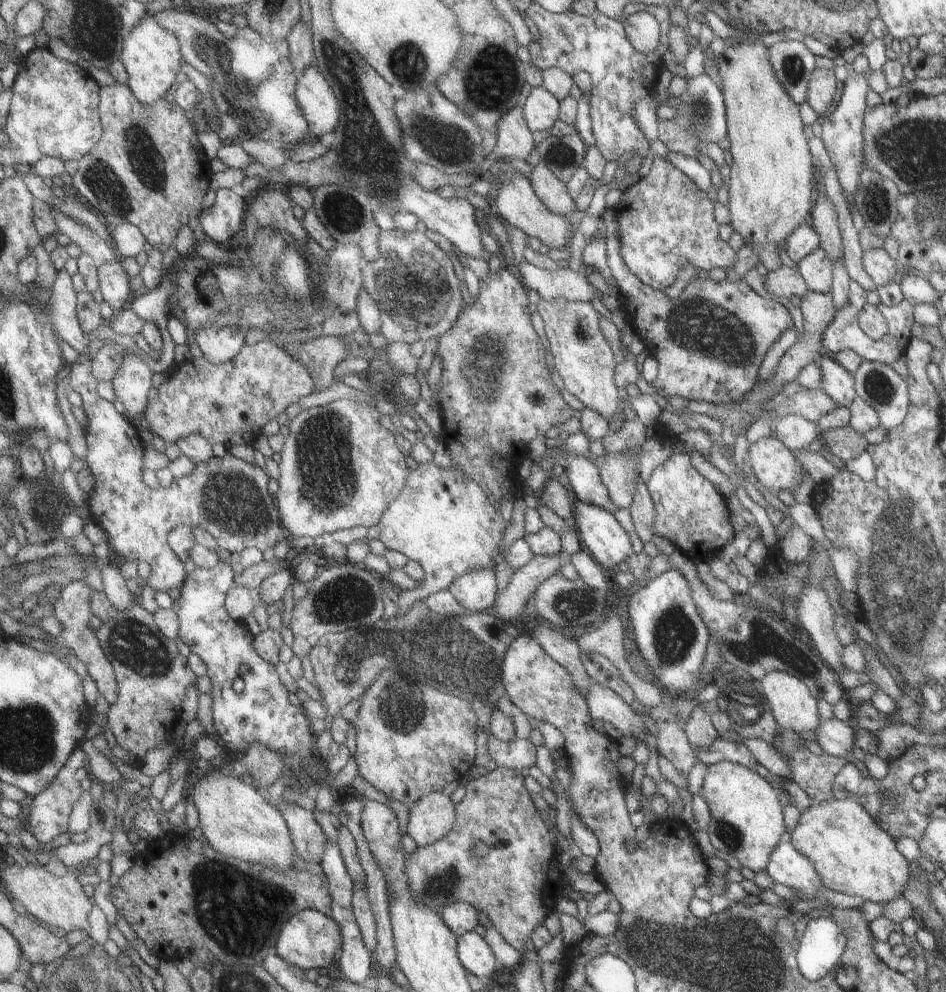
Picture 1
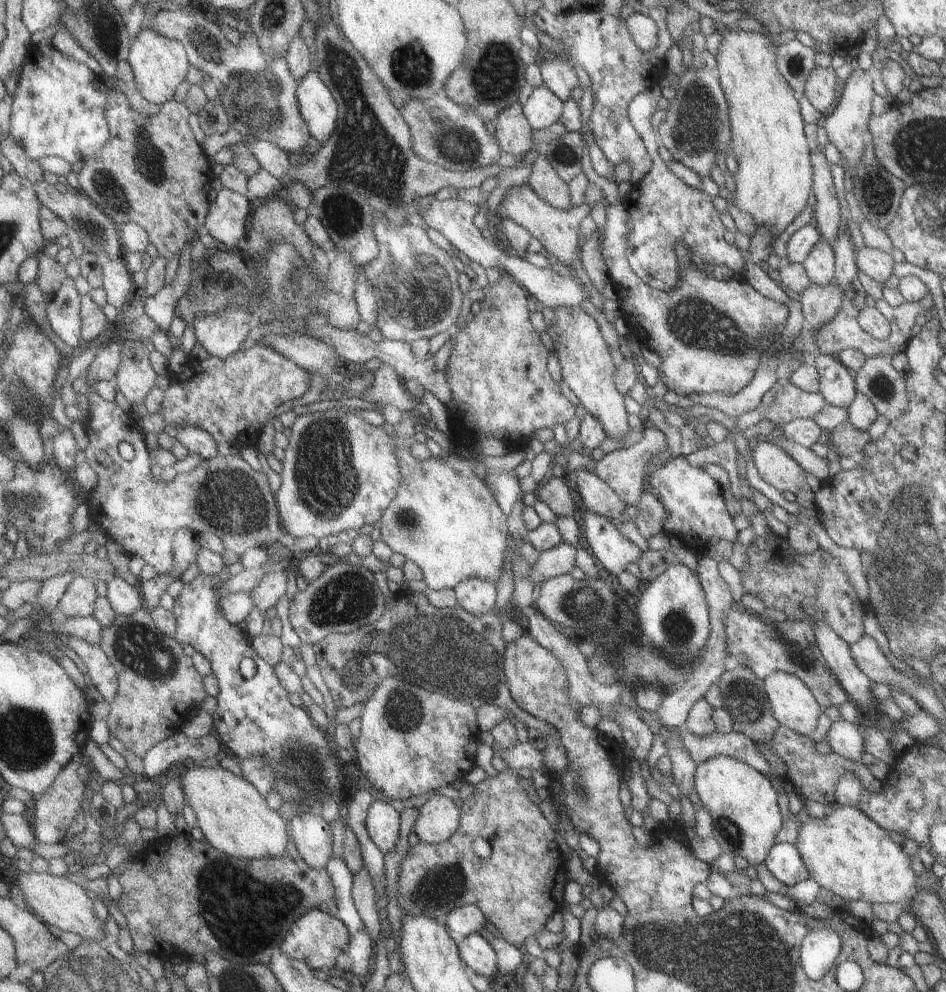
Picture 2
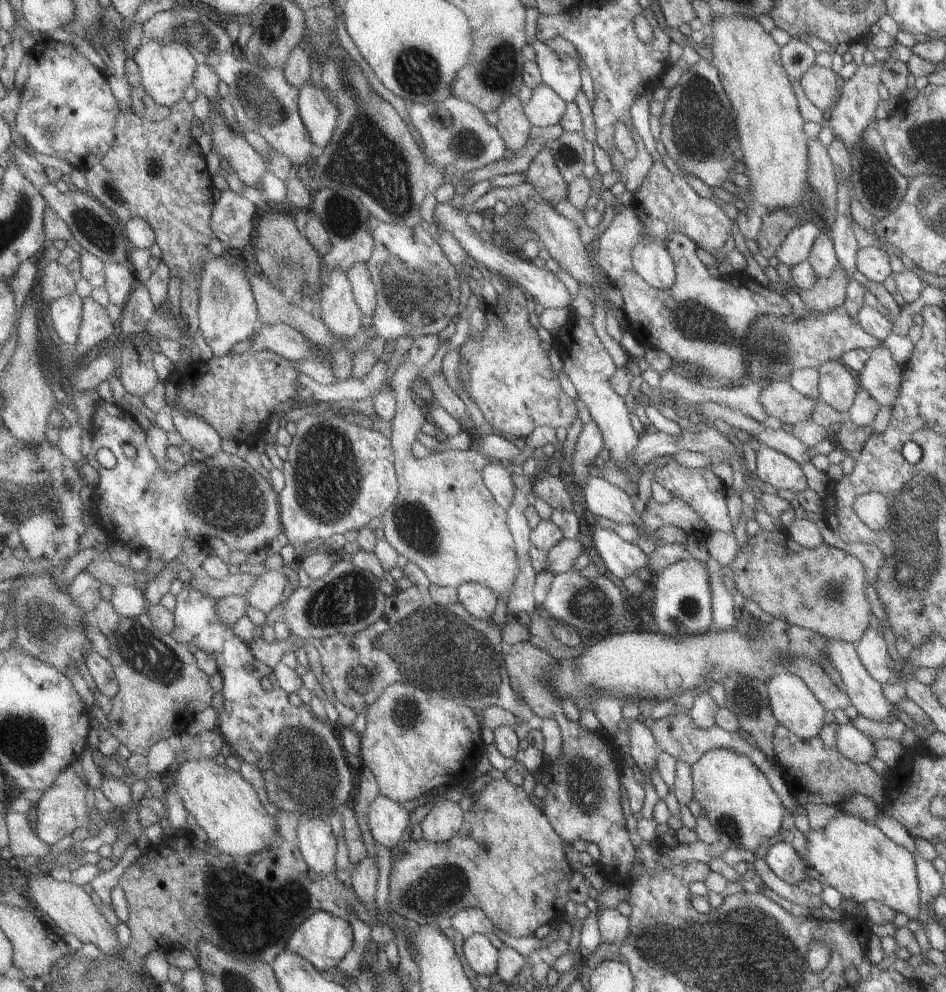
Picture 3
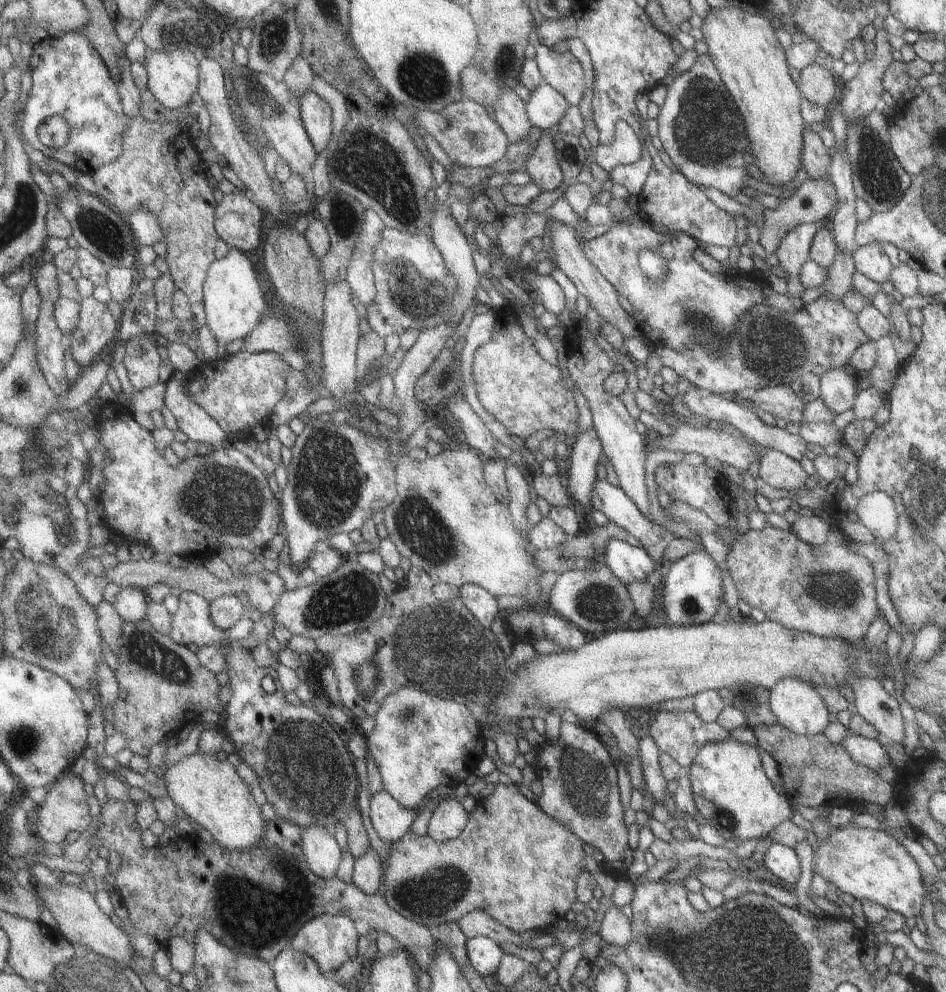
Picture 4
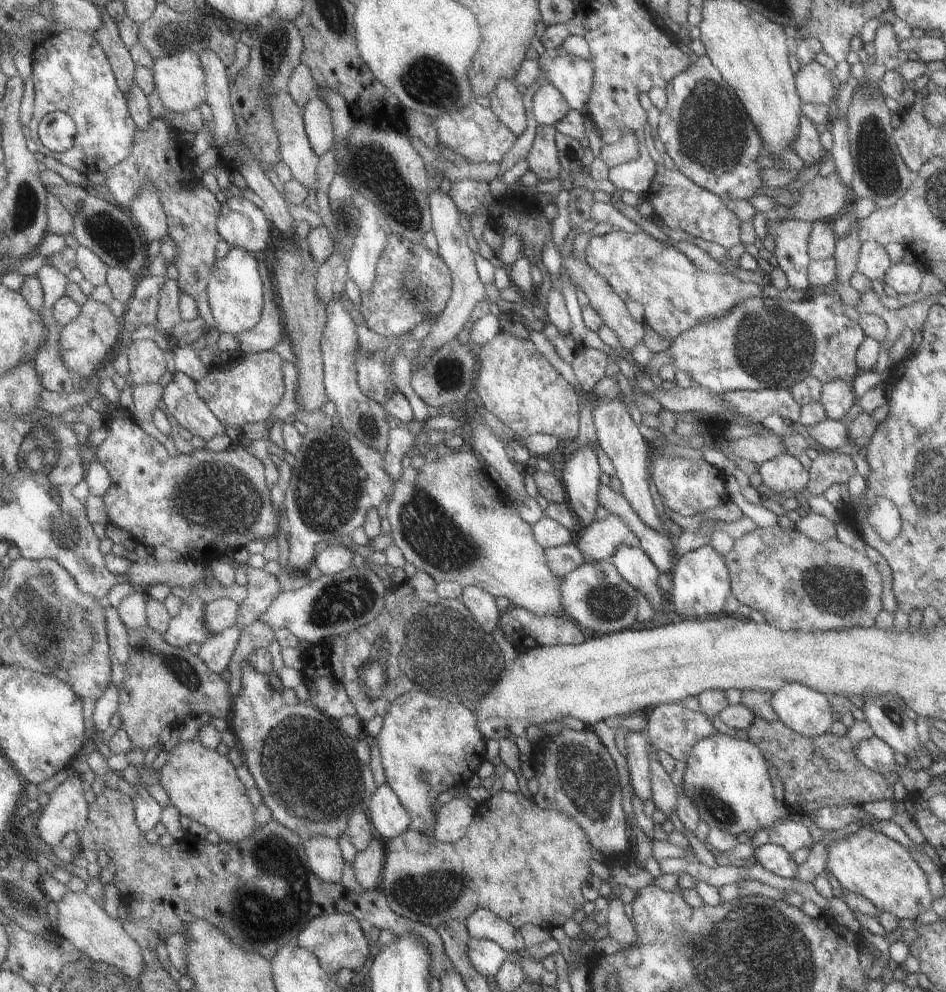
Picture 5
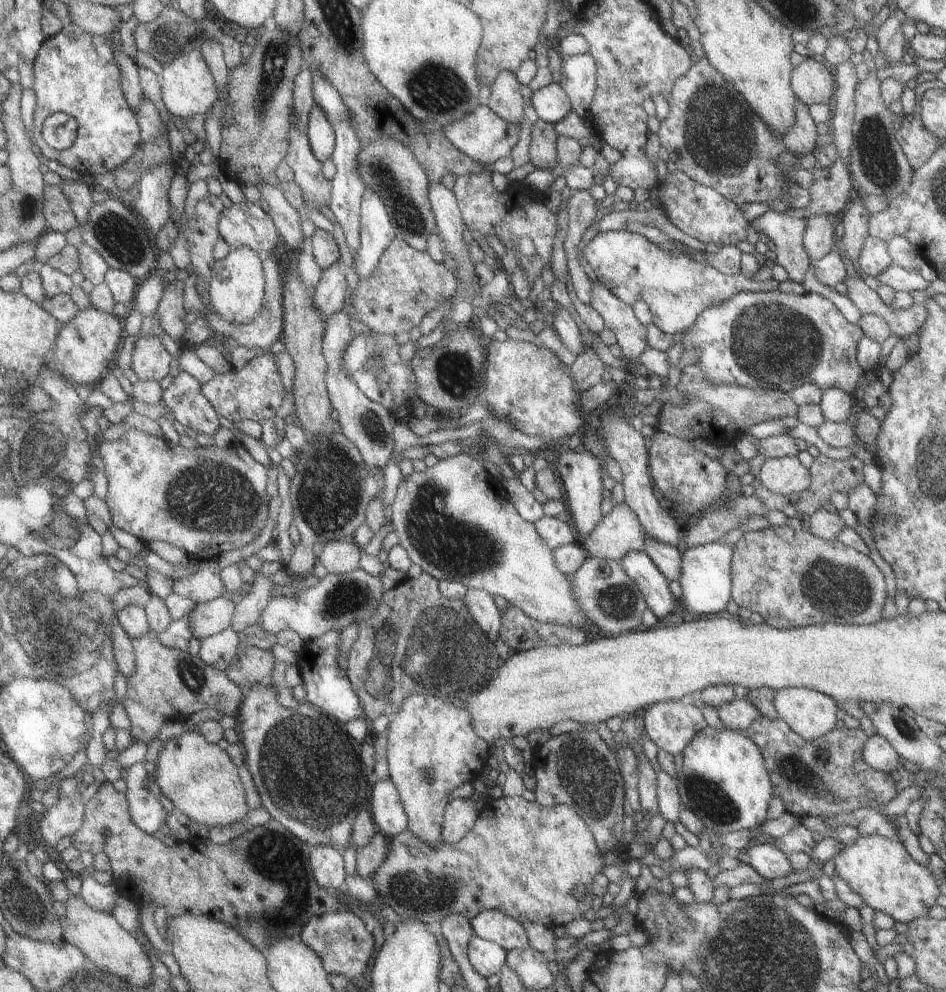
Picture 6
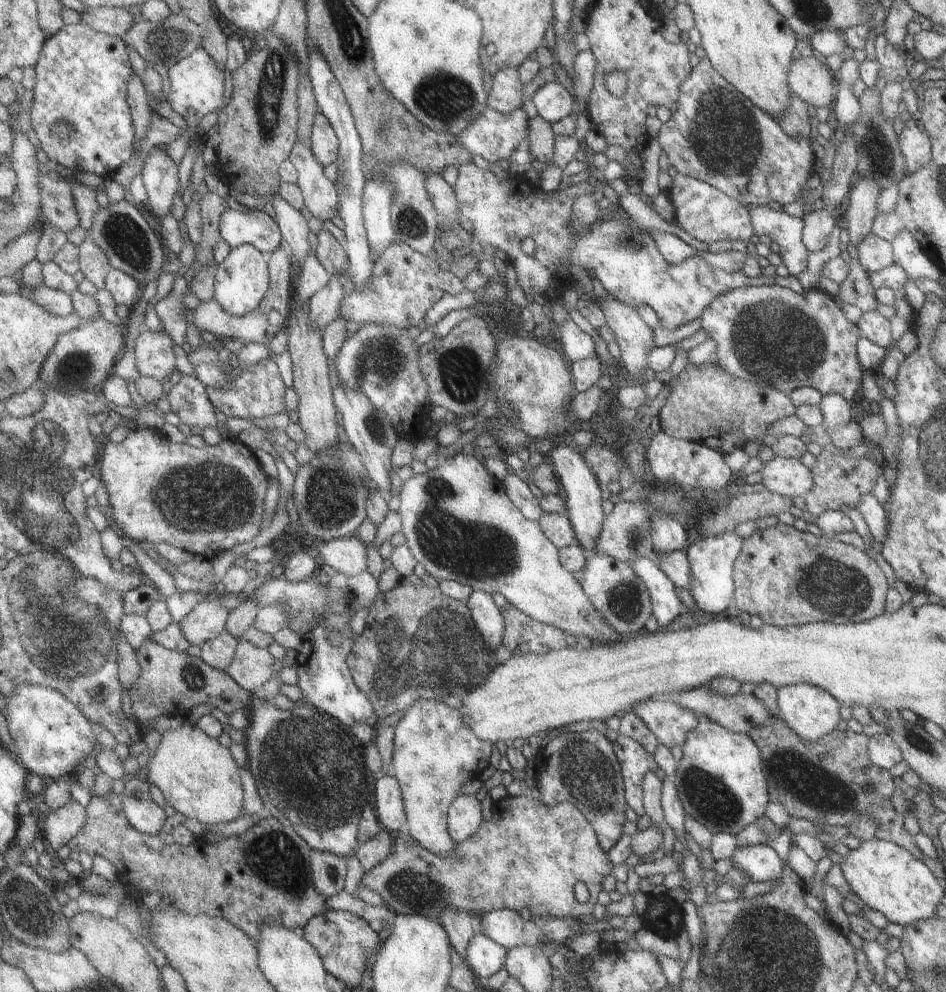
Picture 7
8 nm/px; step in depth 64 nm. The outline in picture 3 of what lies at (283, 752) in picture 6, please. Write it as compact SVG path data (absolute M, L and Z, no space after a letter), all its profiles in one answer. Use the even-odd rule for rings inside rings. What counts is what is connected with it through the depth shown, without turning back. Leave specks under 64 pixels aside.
M191 585L183 586L183 589L176 597L178 603L176 609L173 612L175 626L172 635L183 645L192 643L197 647L197 649L205 649L216 658L219 667L219 674L221 674L224 682L223 688L221 689L224 698L224 705L223 710L219 713L220 717L218 718L218 730L228 741L228 744L231 746L233 754L235 754L235 756L238 757L242 762L247 761L248 763L259 765L259 768L264 773L271 772L273 774L273 779L267 778L266 782L266 789L268 790L269 801L275 803L279 810L285 809L286 811L290 812L303 812L304 816L314 815L319 816L319 818L325 820L327 820L327 814L329 814L329 812L333 812L333 810L341 811L343 808L345 808L345 806L350 804L349 798L351 798L351 794L353 794L353 788L355 788L355 786L353 786L355 771L352 770L349 762L347 762L347 752L343 749L342 743L339 742L339 737L337 735L336 729L334 729L327 722L324 722L317 718L317 716L313 714L312 710L307 705L301 705L297 707L293 706L293 704L289 702L289 698L287 698L288 692L285 692L285 690L283 690L283 688L279 686L274 668L270 667L267 663L261 662L258 658L255 658L255 655L253 654L250 645L234 633L233 627L227 626L225 623L222 623L218 619L217 602L215 598L213 598L211 595L205 594L203 591L197 590ZM249 665L252 665L254 669L249 670L249 668L247 668L247 666ZM263 678L269 679L272 685L271 690L265 690L265 688L263 688L263 684L261 684L261 682L263 682Z

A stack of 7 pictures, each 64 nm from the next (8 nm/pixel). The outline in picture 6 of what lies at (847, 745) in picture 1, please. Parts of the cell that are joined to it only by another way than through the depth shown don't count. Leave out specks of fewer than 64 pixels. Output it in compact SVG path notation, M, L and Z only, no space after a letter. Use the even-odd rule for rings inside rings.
M877 733L865 740L861 749L861 758L867 766L886 773L897 769L902 761L892 746Z

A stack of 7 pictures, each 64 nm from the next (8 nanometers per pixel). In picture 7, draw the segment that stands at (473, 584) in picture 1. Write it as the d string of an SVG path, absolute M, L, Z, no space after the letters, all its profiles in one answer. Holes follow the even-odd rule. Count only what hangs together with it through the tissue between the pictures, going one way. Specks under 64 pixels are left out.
M472 590L467 604L470 606L471 618L474 619L475 626L484 640L496 650L504 631L504 622L500 615L501 608L493 603L490 594L483 591Z

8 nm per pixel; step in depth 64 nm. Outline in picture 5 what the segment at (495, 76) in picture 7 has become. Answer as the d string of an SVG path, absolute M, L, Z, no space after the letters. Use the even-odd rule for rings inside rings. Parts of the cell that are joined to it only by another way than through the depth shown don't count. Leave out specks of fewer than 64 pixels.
M511 79L499 80L493 93L488 96L489 108L495 118L503 123L514 135L520 135L525 128L525 110L517 84Z

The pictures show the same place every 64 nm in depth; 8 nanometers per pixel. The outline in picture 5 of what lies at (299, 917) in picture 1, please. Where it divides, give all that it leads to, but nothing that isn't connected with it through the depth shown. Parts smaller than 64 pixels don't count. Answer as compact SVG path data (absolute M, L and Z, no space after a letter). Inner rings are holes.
M351 913L322 914L315 917L295 938L295 944L310 950L331 975L343 968L349 968L352 972L359 971L365 966L369 958L371 944L369 935L365 938L365 932L359 924L359 919Z

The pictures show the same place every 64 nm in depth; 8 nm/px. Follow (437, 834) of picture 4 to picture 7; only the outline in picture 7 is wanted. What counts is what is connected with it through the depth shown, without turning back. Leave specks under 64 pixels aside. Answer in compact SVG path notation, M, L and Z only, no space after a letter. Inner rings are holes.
M475 794L459 795L447 813L450 835L458 842L466 841L481 824L481 810Z

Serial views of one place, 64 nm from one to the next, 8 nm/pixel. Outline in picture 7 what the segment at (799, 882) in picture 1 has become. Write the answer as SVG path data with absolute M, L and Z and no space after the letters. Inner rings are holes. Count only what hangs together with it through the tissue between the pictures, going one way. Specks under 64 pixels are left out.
M769 845L735 847L729 857L732 868L738 868L753 882L777 880L785 864Z

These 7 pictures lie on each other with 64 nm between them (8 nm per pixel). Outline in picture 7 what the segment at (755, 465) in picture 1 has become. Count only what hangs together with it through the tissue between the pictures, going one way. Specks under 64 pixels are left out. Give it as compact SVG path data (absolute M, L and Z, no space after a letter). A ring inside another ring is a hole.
M773 457L757 473L761 474L760 483L769 492L796 500L812 485L811 471L799 460L792 458Z

